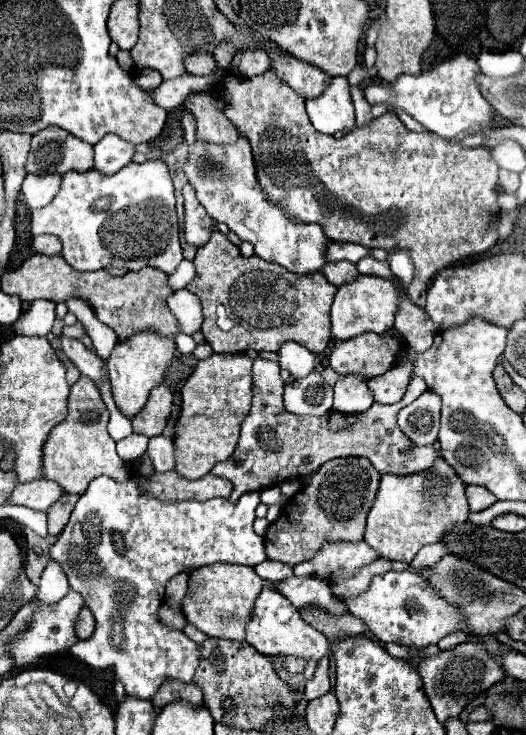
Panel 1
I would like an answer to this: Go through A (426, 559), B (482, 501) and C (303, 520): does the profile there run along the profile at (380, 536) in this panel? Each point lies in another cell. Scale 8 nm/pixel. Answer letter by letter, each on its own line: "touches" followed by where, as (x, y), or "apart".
A: touches (421, 548)
B: touches (466, 499)
C: touches (370, 506)

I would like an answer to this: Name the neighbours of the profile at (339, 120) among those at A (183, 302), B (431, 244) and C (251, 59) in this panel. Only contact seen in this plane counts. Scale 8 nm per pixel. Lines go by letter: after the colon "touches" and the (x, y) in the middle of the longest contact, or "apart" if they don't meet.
A: apart
B: touches (312, 123)
C: apart

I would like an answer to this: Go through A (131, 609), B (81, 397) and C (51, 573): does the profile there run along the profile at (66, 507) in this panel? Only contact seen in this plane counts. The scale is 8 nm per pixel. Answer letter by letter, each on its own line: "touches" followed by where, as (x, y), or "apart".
A: touches (69, 518)
B: touches (72, 493)
C: apart

